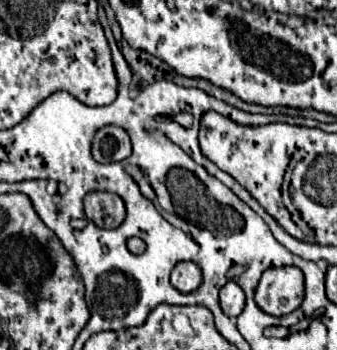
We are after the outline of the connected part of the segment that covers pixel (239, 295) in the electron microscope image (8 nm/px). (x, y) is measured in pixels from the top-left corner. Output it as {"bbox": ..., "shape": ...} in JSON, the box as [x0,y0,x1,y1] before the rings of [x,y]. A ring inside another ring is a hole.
{"bbox":[219,280,245,316],"shape":[[[229,280],[221,288],[219,300],[221,300],[221,308],[223,308],[223,312],[227,316],[239,316],[243,306],[245,306],[245,294],[243,294],[243,290],[233,280]]]}

